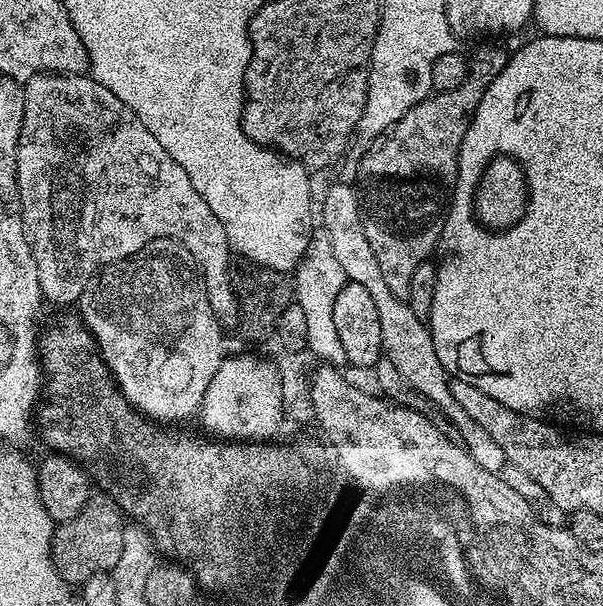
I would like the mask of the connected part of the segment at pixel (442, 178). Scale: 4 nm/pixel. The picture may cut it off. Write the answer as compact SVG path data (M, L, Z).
M486 44L474 60L469 61L469 72L462 84L454 90L437 92L412 106L383 136L369 141L366 153L358 164L358 184L356 191L362 206L362 225L364 234L372 246L372 254L376 254L376 262L380 262L380 270L384 274L384 282L388 282L388 290L392 294L405 297L408 285L412 282L412 270L420 266L420 262L431 259L433 248L439 247L442 239L442 228L446 224L446 213L450 210L450 201L454 198L454 187L458 181L458 155L464 142L464 134L476 114L476 106L480 106L480 98L484 98L484 90L504 70L508 52L498 44Z

